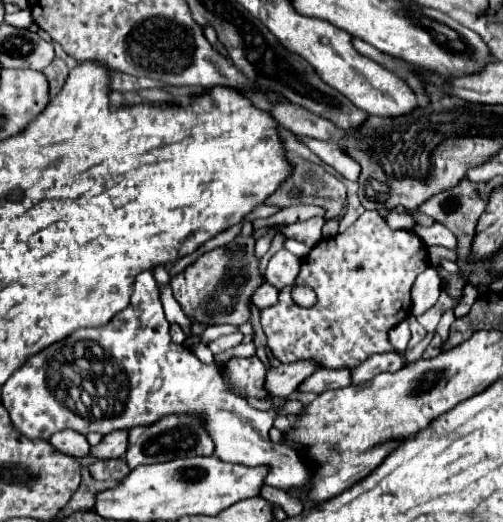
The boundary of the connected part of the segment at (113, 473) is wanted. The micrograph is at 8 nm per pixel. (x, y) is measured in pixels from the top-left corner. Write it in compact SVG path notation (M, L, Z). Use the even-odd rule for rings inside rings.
M110 459L110 461L96 461L90 465L90 475L98 481L122 481L130 473L130 467L124 459Z

